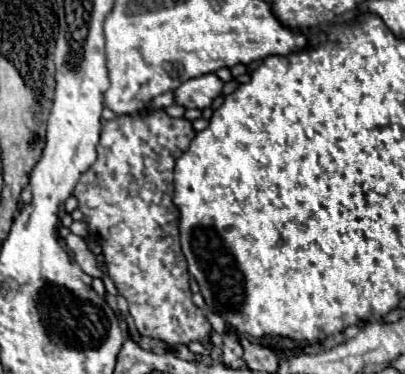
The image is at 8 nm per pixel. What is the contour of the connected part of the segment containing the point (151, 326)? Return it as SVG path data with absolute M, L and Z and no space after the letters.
M165 111L151 113L147 117L121 115L107 121L101 131L101 141L97 145L97 161L89 171L81 175L75 185L73 195L79 201L79 209L85 215L91 235L101 243L105 265L117 291L127 299L129 313L135 319L135 327L141 335L161 339L169 347L189 341L207 341L211 325L205 319L205 311L195 307L189 289L189 269L187 259L179 245L179 217L173 205L173 167L175 161L189 149L195 131L191 121L173 119Z

